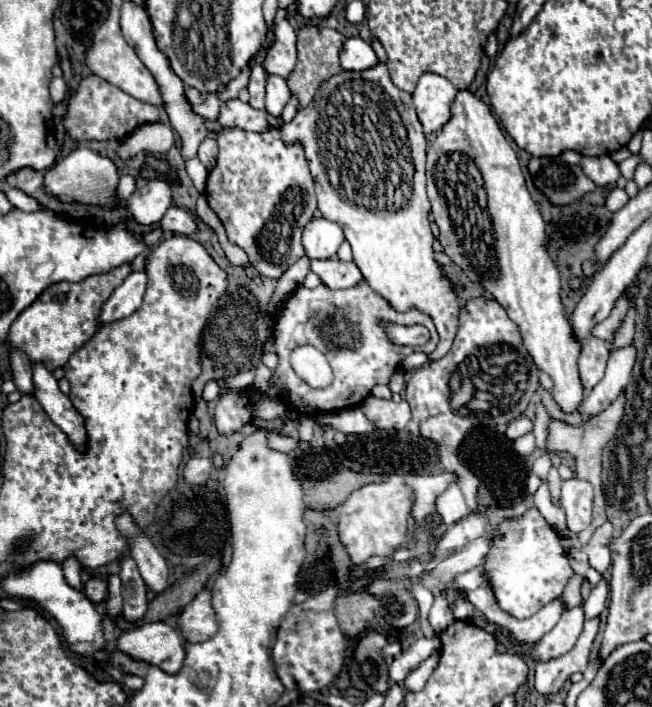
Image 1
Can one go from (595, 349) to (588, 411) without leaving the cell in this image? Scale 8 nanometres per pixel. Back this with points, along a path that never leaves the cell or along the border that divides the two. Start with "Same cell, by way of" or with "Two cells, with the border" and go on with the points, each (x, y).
Two cells, with the border (585, 394), (593, 390), (605, 377), (607, 362), (611, 352)

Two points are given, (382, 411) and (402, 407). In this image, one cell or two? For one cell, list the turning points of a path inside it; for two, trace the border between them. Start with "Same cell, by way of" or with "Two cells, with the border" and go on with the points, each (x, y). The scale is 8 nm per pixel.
Same cell, by way of (394, 418)

